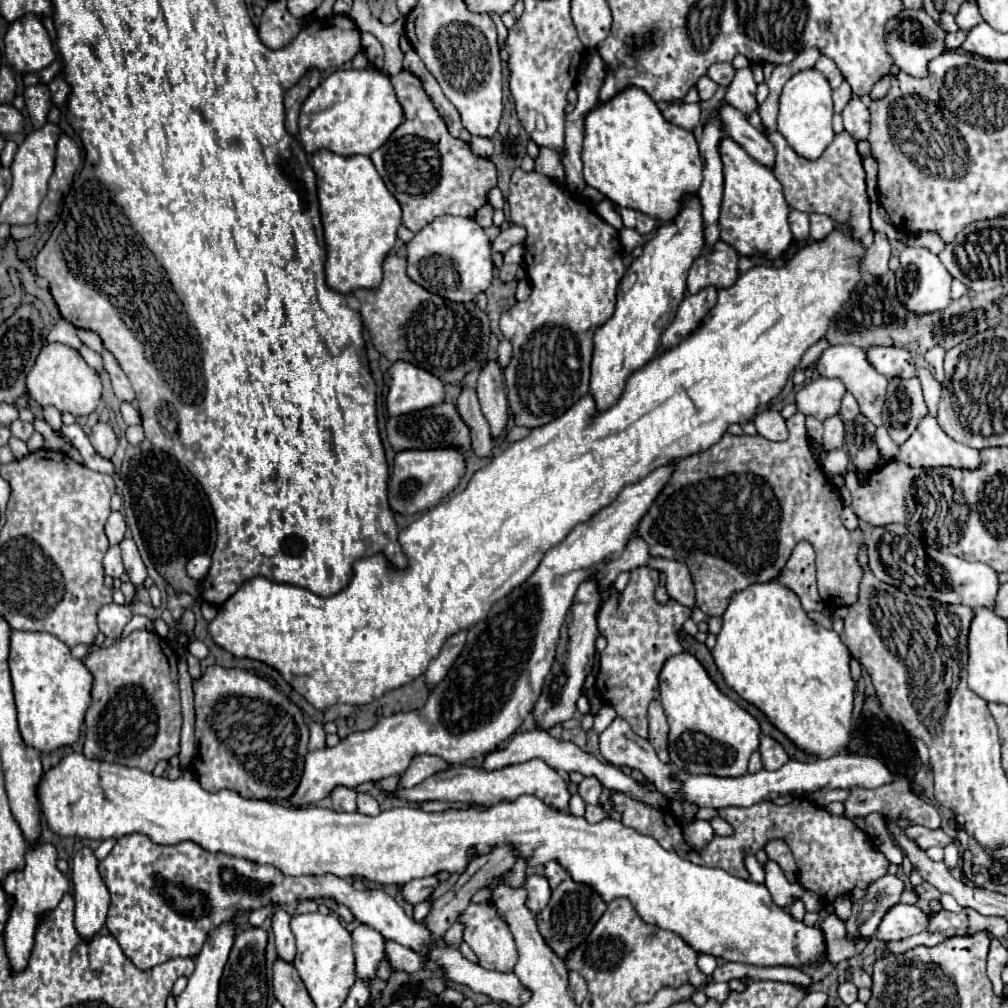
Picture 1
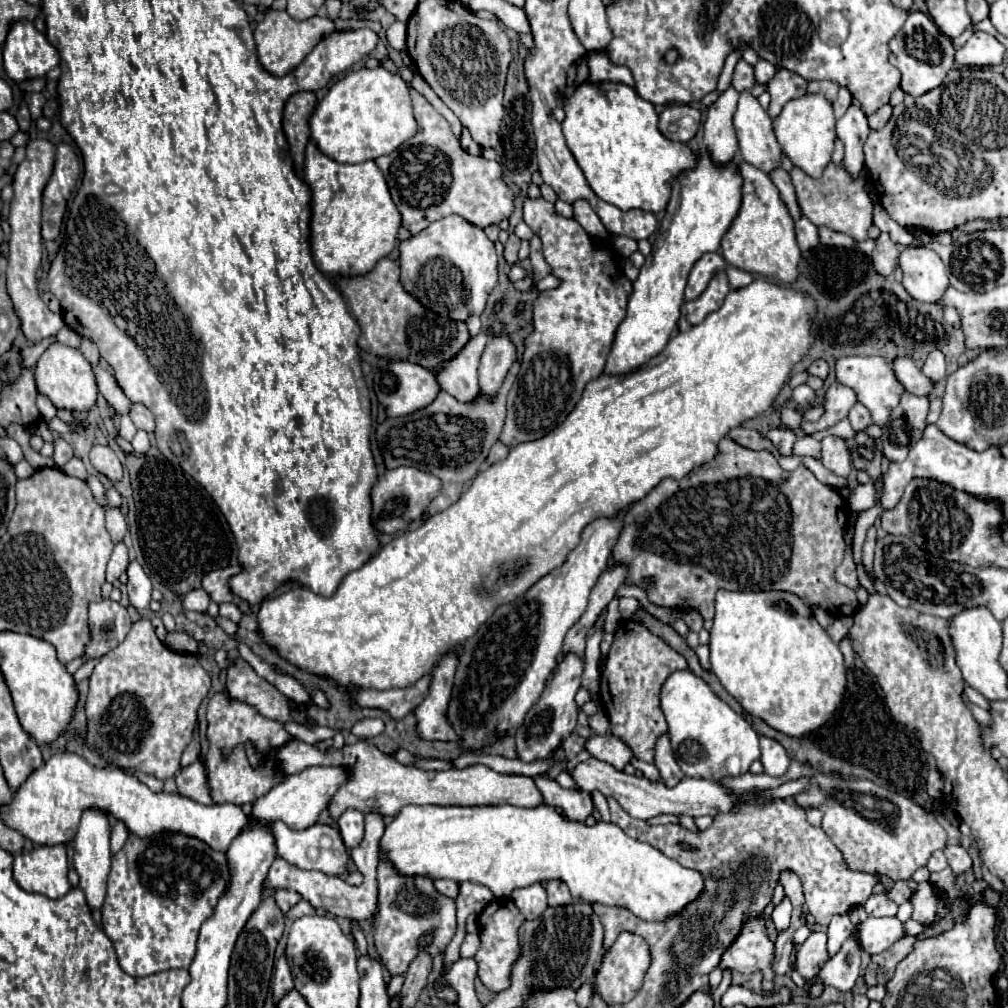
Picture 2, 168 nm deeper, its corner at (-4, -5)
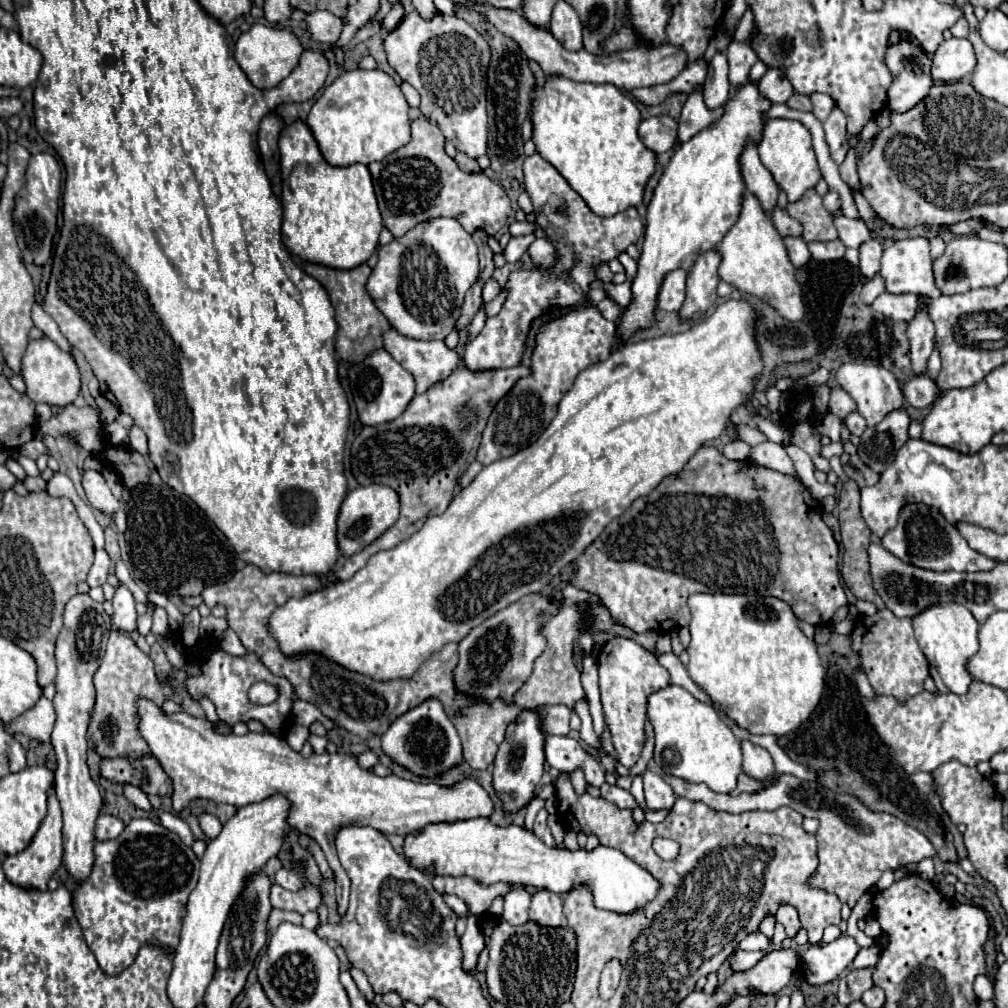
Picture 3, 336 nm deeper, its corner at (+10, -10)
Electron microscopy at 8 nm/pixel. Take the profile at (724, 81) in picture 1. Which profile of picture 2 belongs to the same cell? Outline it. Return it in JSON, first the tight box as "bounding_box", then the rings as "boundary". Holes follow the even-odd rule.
{"bounding_box":[731,59,755,91],"boundary":[[[741,59],[735,67],[733,73],[733,83],[731,83],[737,91],[749,91],[755,85],[755,73],[753,73],[753,65],[749,65],[745,59]]]}

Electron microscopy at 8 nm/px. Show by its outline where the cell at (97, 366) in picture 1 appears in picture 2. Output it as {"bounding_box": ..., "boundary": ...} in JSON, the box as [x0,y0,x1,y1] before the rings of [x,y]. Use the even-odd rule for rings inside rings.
{"bounding_box":[55,325,81,347],"boundary":[[[67,325],[55,335],[55,339],[57,339],[59,343],[69,345],[69,347],[79,347],[79,343],[81,343],[81,337],[79,337],[75,331],[71,331],[71,327],[67,327]]]}

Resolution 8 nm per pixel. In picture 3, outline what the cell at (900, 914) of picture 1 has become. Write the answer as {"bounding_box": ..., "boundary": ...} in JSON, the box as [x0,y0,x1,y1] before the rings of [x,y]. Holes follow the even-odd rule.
{"bounding_box":[801,934,861,984],"boundary":[[[841,934],[837,940],[829,944],[811,946],[805,954],[801,954],[801,970],[809,984],[827,984],[839,978],[853,962],[861,946],[853,936]]]}

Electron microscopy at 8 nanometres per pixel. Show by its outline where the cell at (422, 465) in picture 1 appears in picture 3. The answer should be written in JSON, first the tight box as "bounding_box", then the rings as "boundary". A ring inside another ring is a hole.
{"bounding_box":[337,484,399,556],"boundary":[[[369,484],[351,490],[341,504],[341,512],[337,520],[339,550],[345,556],[361,552],[365,546],[377,540],[385,530],[389,530],[397,522],[397,516],[399,516],[399,496],[393,488],[385,484]]]}

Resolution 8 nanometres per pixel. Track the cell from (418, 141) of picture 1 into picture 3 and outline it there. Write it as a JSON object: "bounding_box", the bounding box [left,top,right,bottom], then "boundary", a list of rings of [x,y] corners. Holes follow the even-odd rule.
{"bounding_box":[369,116,511,238],"boundary":[[[425,116],[411,120],[411,142],[391,152],[385,160],[369,164],[379,210],[387,230],[399,238],[419,222],[447,216],[455,218],[469,234],[485,230],[499,232],[511,214],[511,202],[505,190],[491,182],[483,172],[463,172],[443,150],[443,134],[437,124]]]}

